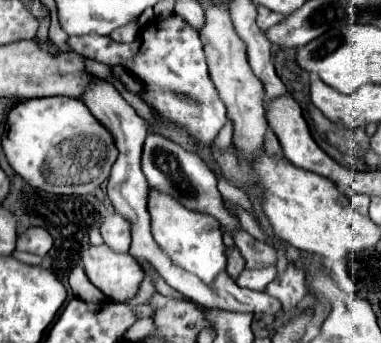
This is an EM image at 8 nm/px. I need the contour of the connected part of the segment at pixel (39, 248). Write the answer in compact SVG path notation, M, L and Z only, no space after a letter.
M42 228L26 230L18 238L18 244L16 244L18 252L30 252L30 254L38 254L38 256L46 256L50 248L52 248L52 238Z

